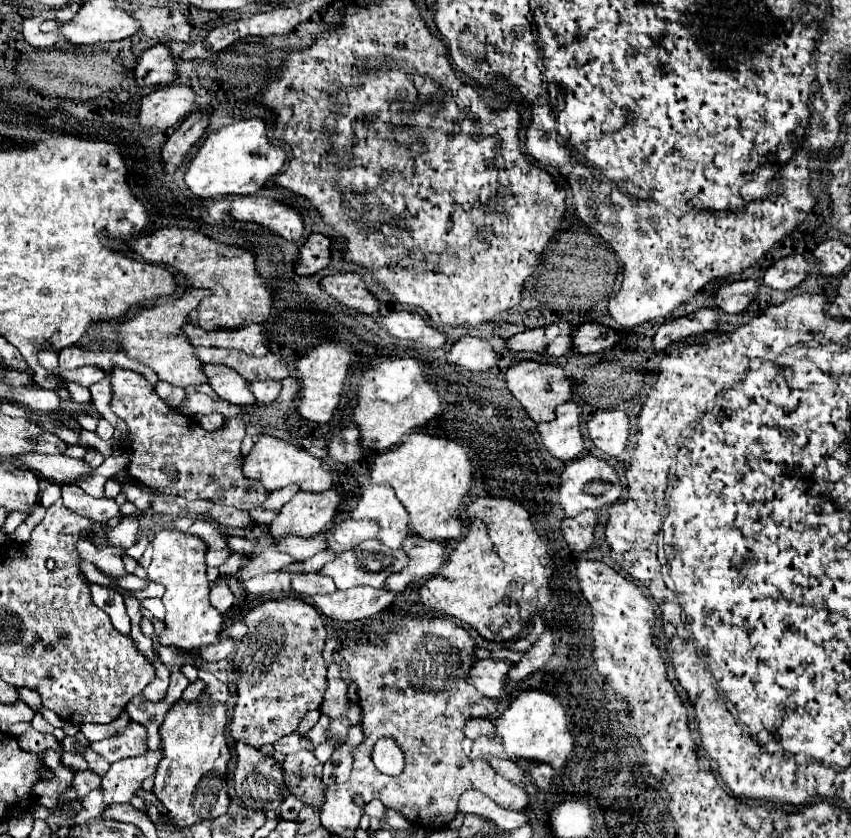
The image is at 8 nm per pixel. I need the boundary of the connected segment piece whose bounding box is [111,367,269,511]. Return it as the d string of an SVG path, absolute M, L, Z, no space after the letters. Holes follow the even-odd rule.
M117 367L111 373L111 385L111 409L115 411L115 415L125 419L131 431L131 445L127 447L131 463L127 467L127 473L133 479L143 481L145 485L159 489L167 495L183 497L187 501L205 499L249 511L263 505L269 491L241 473L241 441L245 437L243 421L227 419L221 429L209 433L195 419L183 415L179 409L171 409L155 393L153 385L143 375L131 369ZM165 465L173 465L177 469L175 481L163 471Z

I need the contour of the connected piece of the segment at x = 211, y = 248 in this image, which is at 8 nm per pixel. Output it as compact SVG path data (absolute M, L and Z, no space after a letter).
M164 227L153 230L145 237L131 239L129 247L145 261L161 263L181 271L193 287L211 289L213 295L205 297L191 321L207 331L239 329L251 323L265 323L273 309L273 289L255 269L255 257L245 247L231 247L191 229Z

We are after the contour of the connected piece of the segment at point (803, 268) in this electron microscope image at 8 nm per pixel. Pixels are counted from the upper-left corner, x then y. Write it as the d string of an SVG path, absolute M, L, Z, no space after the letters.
M801 253L787 255L775 261L763 277L763 283L773 289L791 289L797 287L807 277L807 259Z

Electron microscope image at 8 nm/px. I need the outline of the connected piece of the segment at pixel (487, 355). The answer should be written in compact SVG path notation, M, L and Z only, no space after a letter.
M461 337L449 351L447 361L459 365L469 371L483 371L491 367L499 367L503 363L503 355L497 353L487 339L481 337Z

